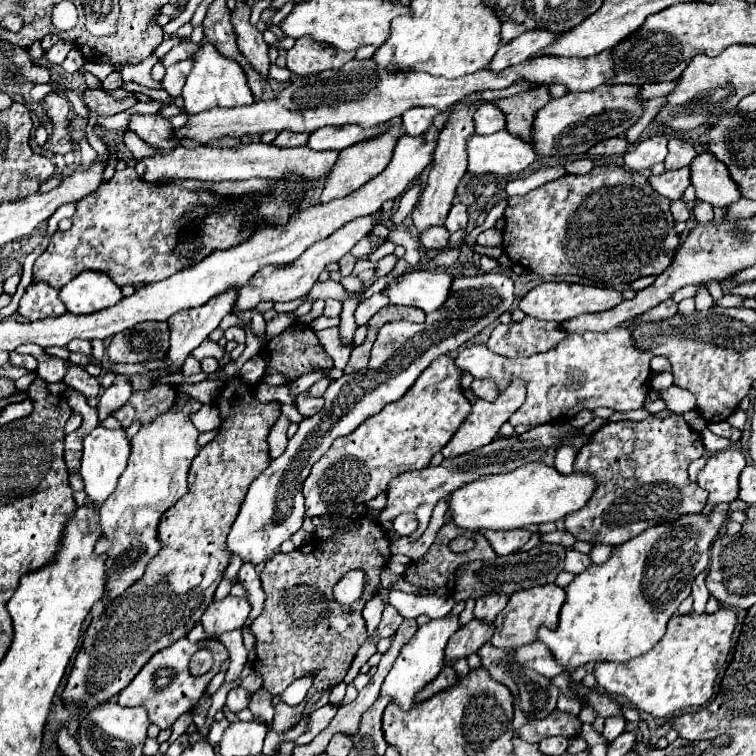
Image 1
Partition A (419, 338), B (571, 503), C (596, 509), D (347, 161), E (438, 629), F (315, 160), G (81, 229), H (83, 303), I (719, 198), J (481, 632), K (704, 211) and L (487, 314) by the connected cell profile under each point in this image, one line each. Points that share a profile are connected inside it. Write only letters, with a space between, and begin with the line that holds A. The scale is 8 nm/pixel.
A L
B
C
D
E
F
G
H
I
J
K

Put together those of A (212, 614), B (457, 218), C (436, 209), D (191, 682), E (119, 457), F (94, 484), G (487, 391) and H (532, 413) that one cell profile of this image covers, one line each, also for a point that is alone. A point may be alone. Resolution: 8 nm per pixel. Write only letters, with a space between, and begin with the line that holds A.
A
B
C
D
E F
G
H

